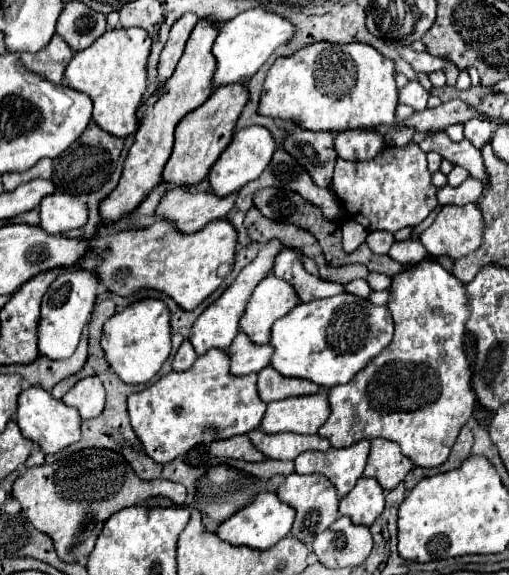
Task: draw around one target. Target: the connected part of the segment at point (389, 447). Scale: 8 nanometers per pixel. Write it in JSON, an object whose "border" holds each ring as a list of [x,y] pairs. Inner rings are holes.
{"border":[[[375,438],[371,440],[371,452],[363,474],[367,478],[375,478],[385,490],[393,490],[403,482],[411,466],[413,462],[401,454],[401,448],[395,442]]]}

